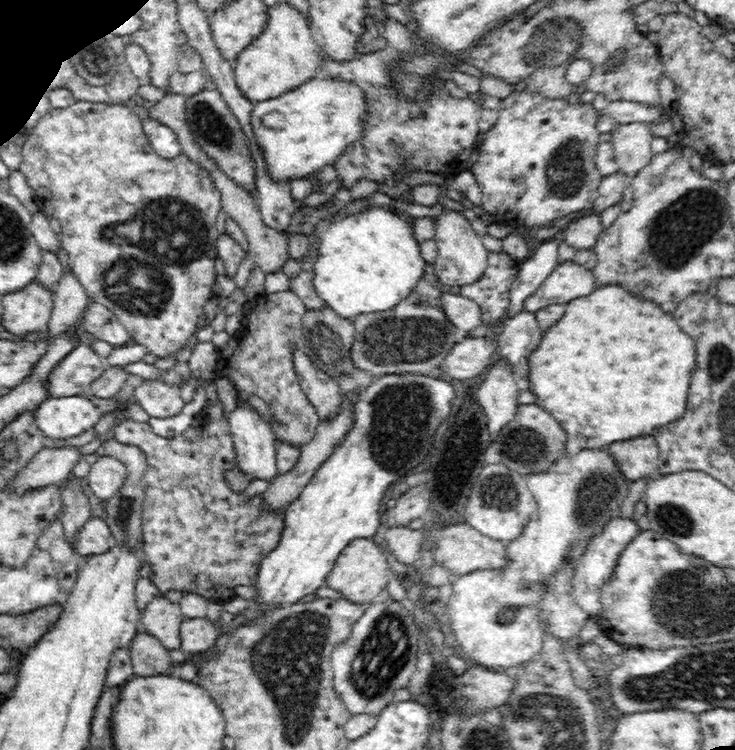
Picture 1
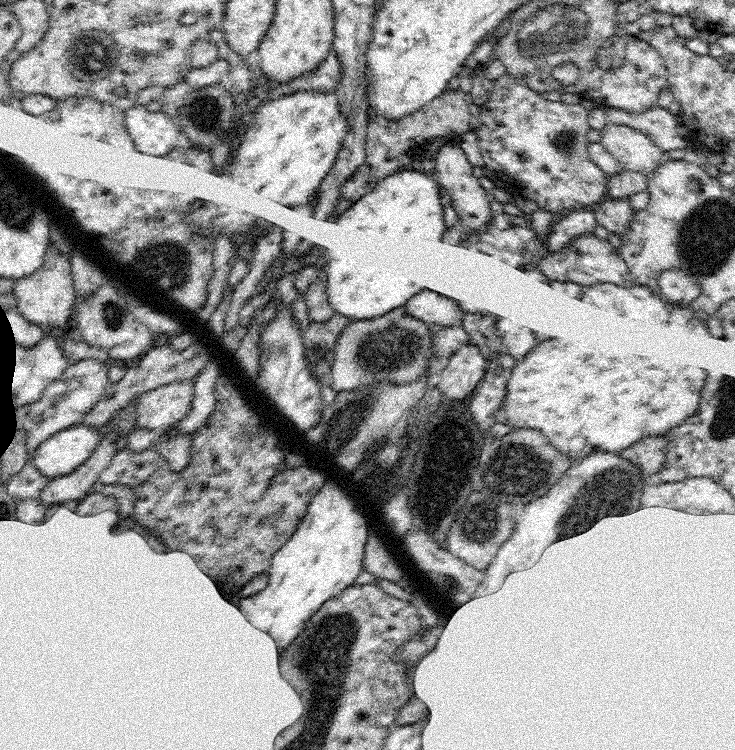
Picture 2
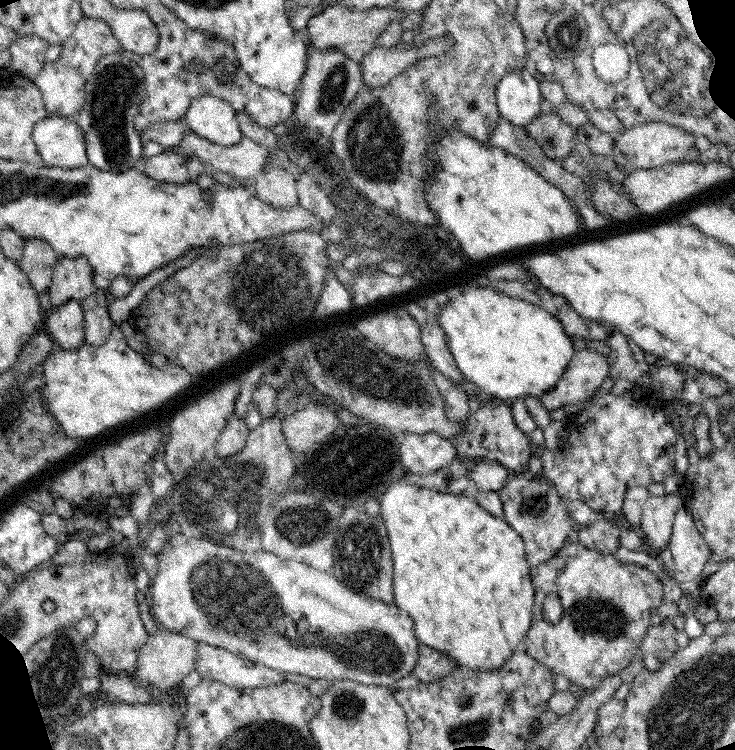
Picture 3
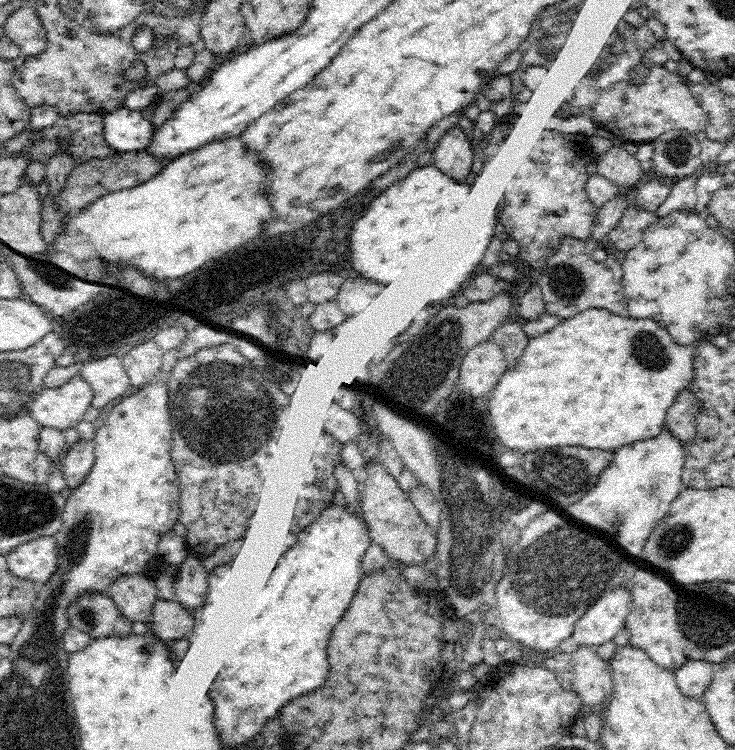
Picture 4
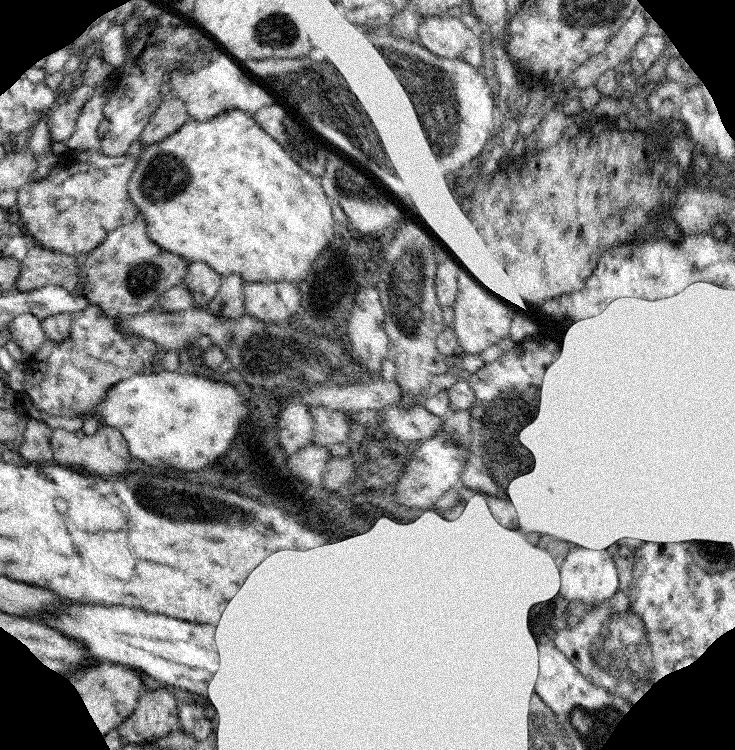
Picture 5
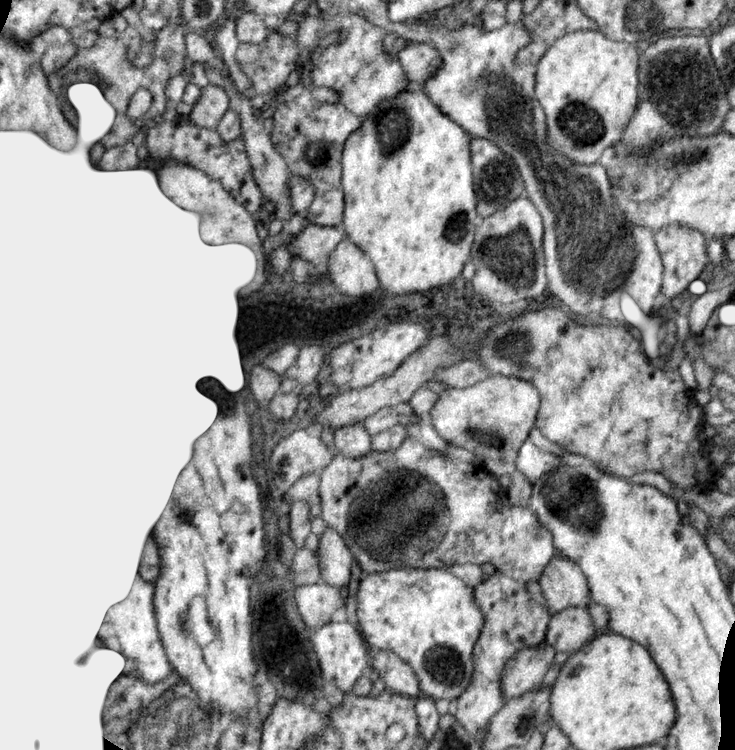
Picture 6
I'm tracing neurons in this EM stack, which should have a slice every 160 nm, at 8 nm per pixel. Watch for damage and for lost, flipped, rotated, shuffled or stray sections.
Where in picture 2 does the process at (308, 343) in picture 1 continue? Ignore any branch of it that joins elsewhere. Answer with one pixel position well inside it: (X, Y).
(321, 341)

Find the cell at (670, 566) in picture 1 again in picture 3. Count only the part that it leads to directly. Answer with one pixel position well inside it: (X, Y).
(255, 746)

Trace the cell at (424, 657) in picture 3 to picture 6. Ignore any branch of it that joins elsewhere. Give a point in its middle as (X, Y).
(420, 60)

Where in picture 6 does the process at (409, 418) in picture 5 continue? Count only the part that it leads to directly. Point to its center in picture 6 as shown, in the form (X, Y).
(354, 441)

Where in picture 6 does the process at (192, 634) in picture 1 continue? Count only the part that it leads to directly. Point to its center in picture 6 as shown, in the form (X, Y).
(568, 629)

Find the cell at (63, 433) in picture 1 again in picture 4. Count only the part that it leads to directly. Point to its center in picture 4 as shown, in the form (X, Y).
(60, 409)

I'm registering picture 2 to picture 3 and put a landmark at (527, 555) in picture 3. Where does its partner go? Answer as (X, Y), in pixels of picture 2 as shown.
(619, 283)

